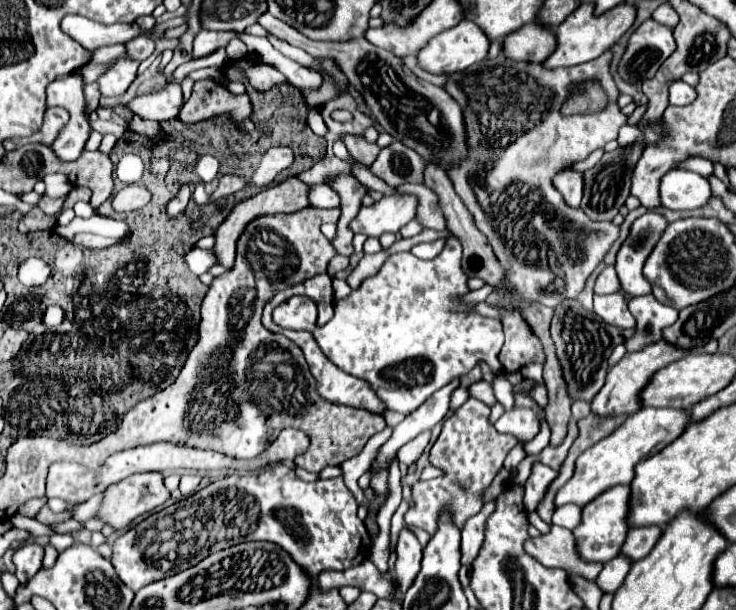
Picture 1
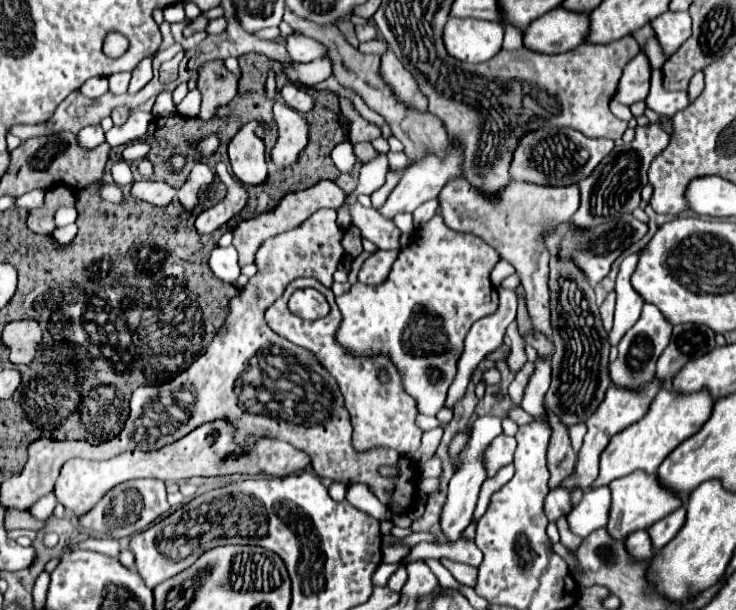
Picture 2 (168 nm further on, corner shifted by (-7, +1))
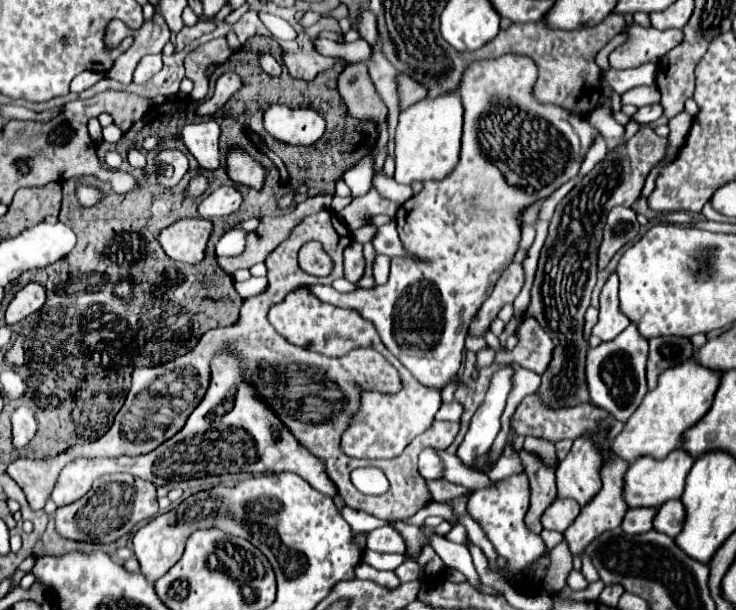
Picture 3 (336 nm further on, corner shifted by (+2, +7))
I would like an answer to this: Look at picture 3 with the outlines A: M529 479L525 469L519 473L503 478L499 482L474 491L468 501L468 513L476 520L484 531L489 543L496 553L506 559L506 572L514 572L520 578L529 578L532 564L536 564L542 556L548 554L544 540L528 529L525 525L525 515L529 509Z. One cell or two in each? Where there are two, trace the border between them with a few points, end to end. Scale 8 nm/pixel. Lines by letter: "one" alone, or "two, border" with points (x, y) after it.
A: one

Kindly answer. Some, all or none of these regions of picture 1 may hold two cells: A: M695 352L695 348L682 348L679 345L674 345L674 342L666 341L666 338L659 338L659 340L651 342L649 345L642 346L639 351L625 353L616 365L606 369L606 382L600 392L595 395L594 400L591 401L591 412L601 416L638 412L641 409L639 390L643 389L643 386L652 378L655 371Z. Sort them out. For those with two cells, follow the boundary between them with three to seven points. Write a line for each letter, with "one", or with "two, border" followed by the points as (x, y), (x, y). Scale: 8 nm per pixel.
A: one

